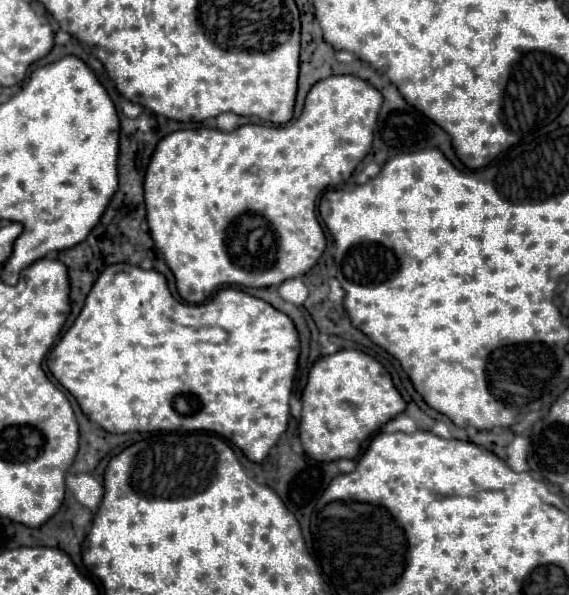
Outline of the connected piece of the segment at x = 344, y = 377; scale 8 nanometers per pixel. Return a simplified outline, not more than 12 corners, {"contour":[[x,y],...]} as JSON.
{"contour":[[357,349],[309,371],[299,439],[315,461],[355,459],[405,409]]}

